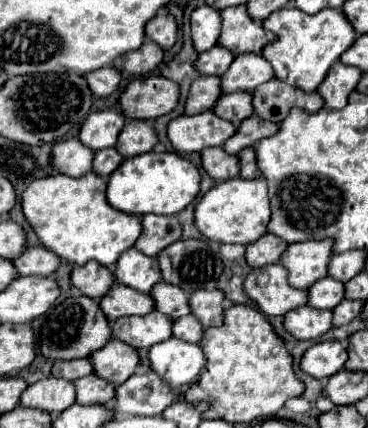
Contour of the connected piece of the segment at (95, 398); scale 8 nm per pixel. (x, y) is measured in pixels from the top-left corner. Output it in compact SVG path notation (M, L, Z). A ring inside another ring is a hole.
M97 374L79 378L75 382L77 388L77 402L79 404L107 404L115 392L113 392L113 384L105 382L103 378L99 378Z

